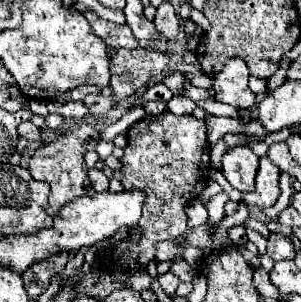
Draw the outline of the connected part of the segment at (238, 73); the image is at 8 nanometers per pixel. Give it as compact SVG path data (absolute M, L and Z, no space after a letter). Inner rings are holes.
M230 59L226 67L212 79L216 99L232 107L250 111L256 103L256 95L248 87L248 67L242 59Z

